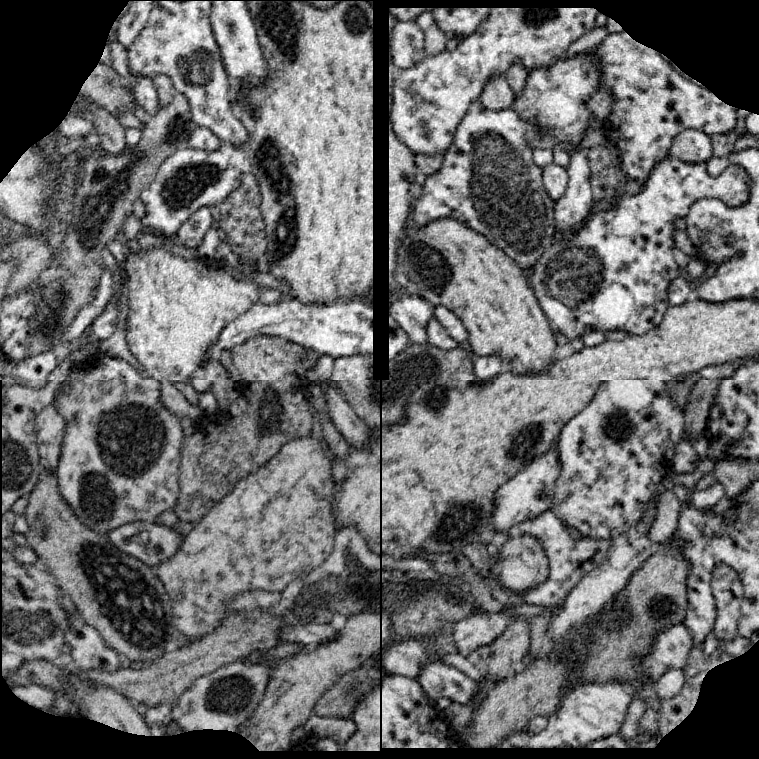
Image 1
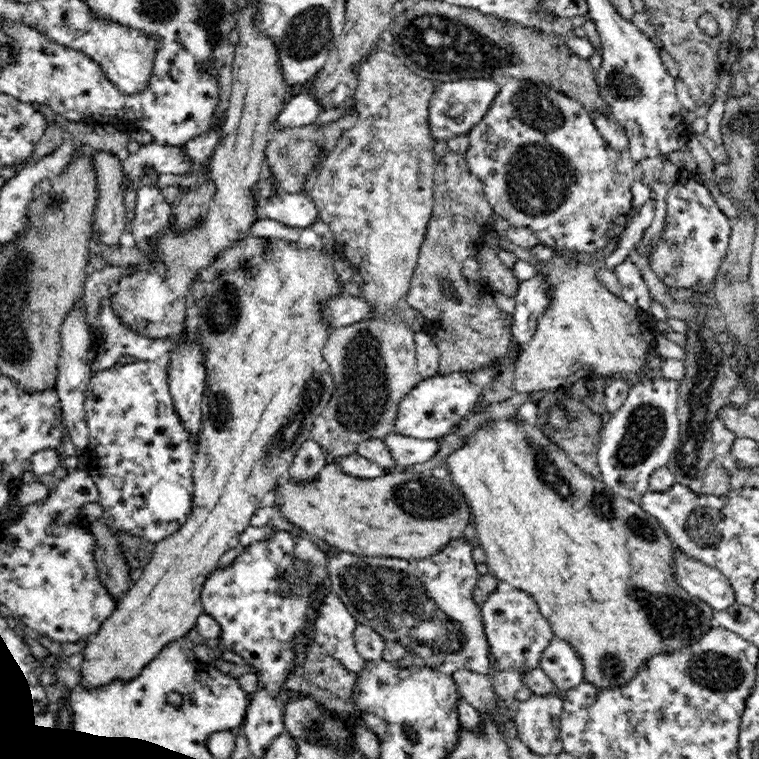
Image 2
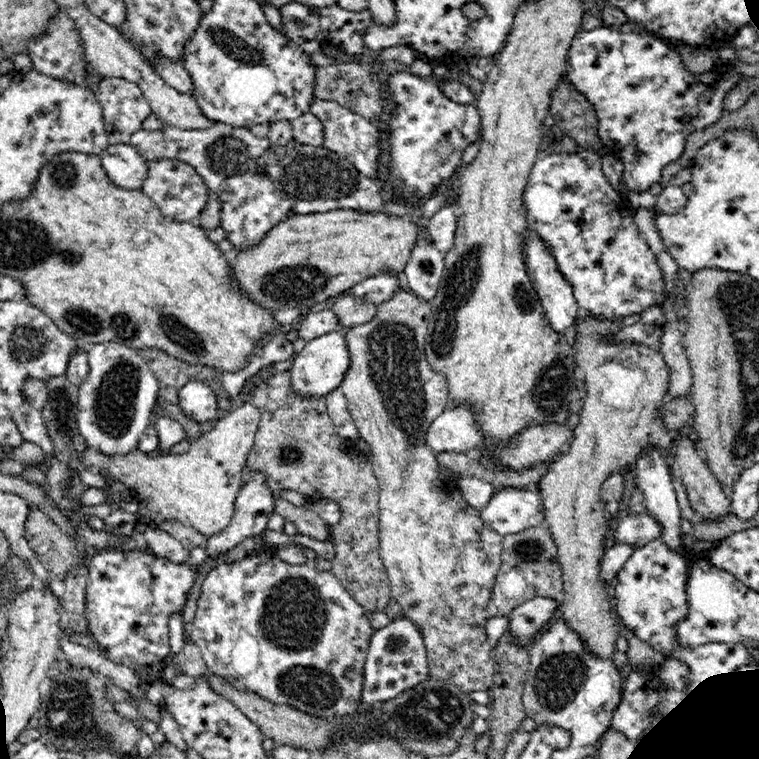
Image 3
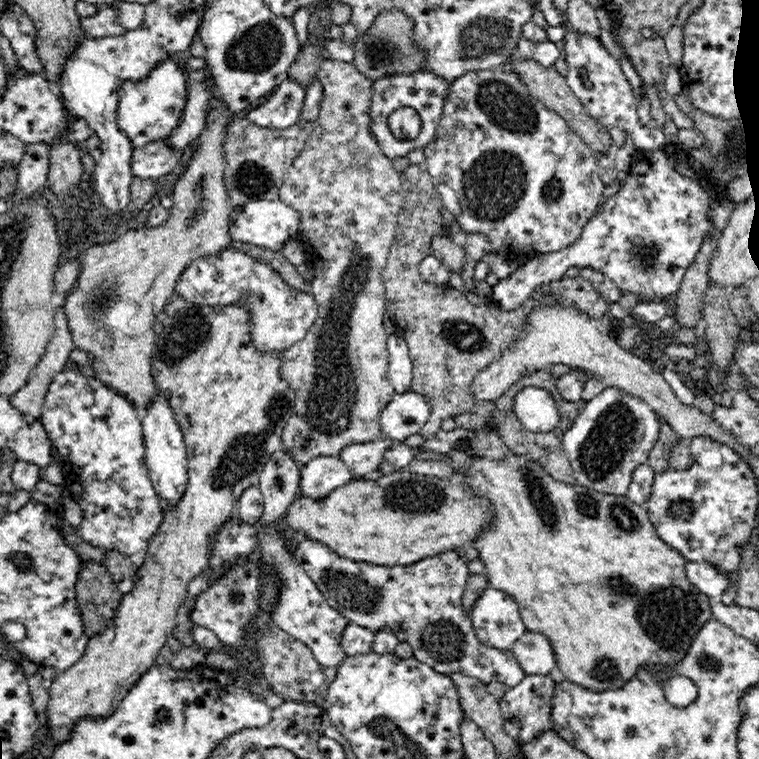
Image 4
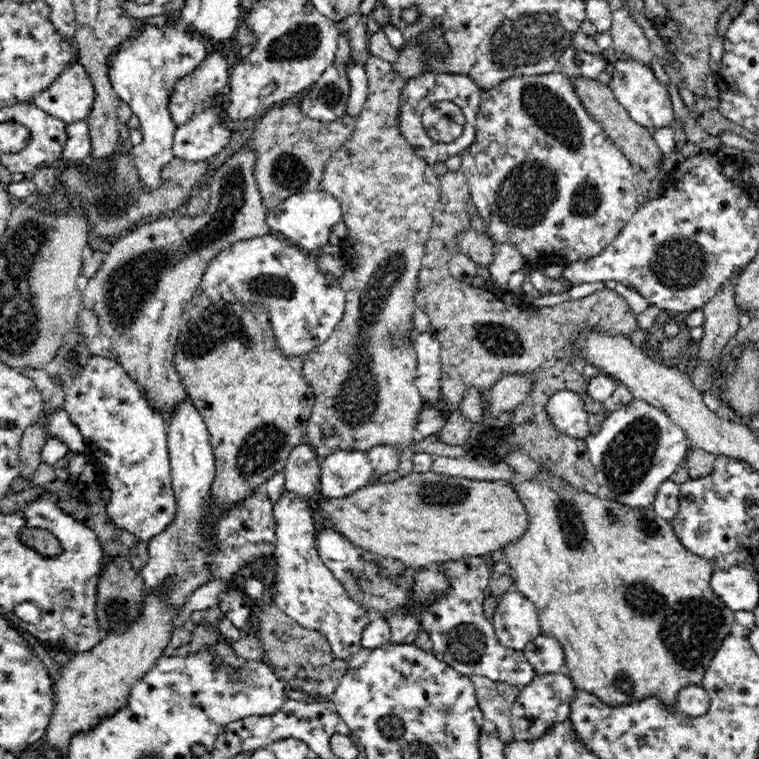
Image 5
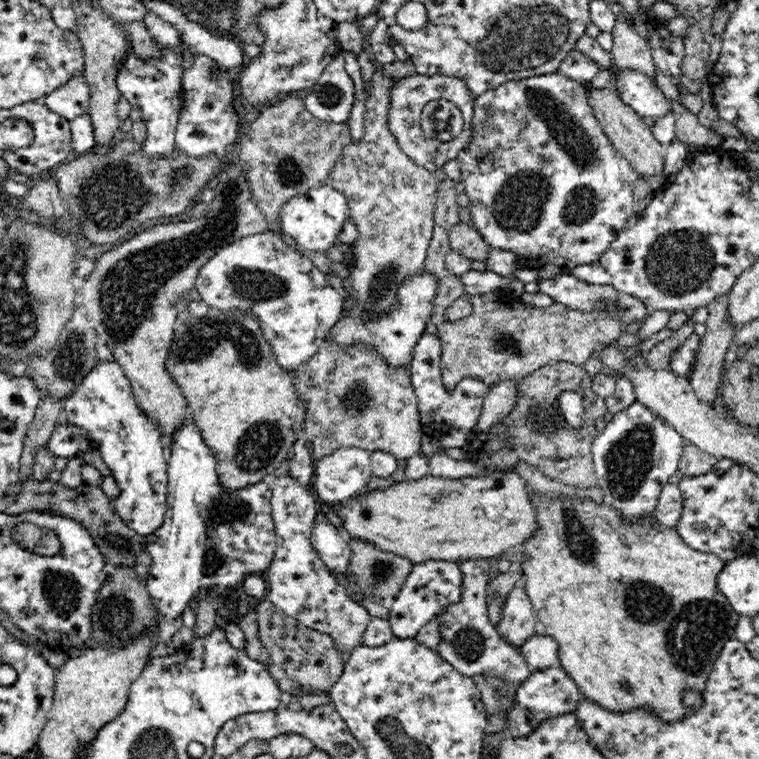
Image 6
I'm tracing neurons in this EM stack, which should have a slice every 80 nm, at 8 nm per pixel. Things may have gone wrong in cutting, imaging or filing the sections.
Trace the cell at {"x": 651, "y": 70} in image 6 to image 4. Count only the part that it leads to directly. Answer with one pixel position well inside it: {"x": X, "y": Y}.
{"x": 582, "y": 18}

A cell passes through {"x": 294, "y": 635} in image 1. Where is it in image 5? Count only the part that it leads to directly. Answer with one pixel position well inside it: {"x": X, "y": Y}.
{"x": 327, "y": 100}

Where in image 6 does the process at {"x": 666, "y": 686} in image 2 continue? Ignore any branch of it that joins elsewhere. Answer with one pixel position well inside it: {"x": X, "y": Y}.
{"x": 739, "y": 742}

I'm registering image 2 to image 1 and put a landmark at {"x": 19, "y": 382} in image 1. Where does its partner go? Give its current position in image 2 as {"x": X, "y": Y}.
{"x": 665, "y": 157}

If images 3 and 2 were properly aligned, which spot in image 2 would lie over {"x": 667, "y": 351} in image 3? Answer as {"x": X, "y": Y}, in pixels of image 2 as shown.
{"x": 97, "y": 317}

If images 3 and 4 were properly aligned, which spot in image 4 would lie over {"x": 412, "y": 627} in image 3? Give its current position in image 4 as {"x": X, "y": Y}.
{"x": 387, "y": 136}

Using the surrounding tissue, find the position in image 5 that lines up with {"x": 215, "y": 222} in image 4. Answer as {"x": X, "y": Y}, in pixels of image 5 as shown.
{"x": 250, "y": 213}

